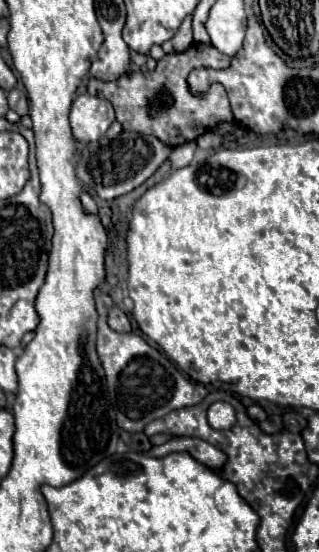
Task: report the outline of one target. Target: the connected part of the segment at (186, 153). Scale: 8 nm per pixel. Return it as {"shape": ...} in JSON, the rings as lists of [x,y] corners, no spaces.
{"shape":[[[194,141],[184,143],[184,145],[180,145],[180,147],[174,147],[172,153],[170,153],[170,157],[168,157],[172,169],[182,169],[182,167],[186,167],[186,165],[192,161],[194,151],[196,151],[196,143],[194,143]]]}

